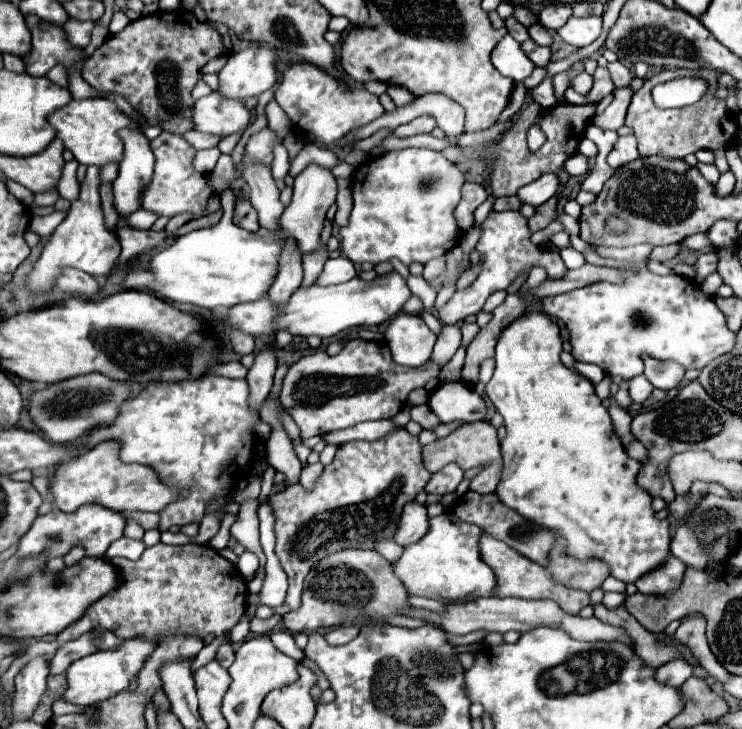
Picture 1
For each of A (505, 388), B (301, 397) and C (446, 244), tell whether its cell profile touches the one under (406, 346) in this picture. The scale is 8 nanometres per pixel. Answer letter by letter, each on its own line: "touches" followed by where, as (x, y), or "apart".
A: apart
B: touches (399, 363)
C: apart

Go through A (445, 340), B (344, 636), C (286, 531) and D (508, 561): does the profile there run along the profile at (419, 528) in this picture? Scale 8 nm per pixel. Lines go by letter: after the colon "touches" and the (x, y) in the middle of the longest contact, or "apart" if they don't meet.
A: apart
B: apart
C: touches (399, 517)
D: apart

